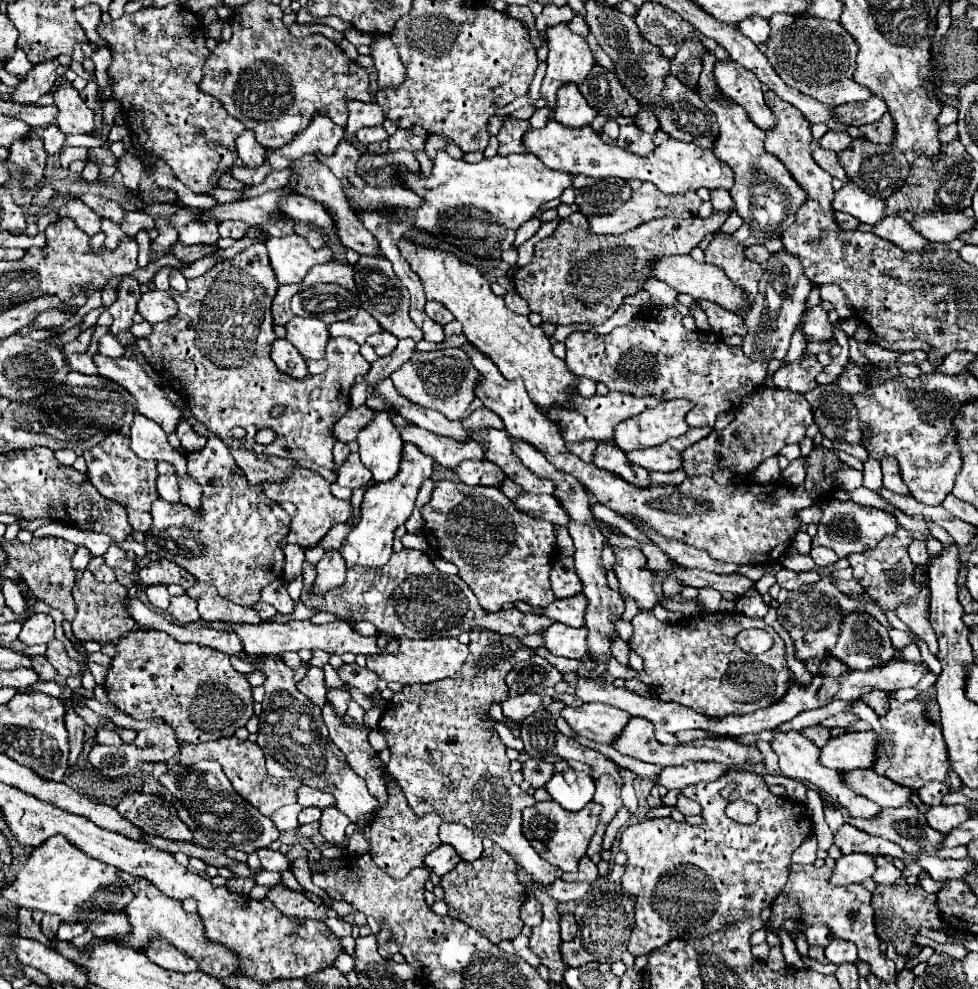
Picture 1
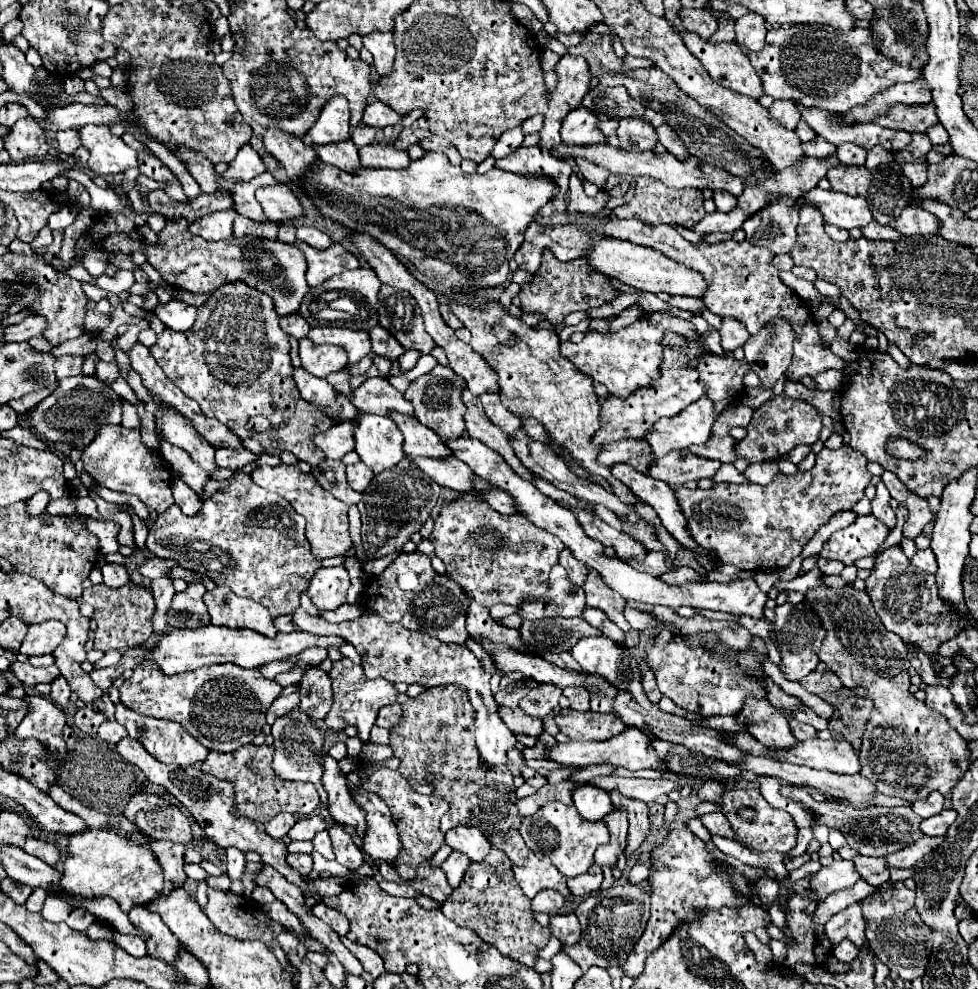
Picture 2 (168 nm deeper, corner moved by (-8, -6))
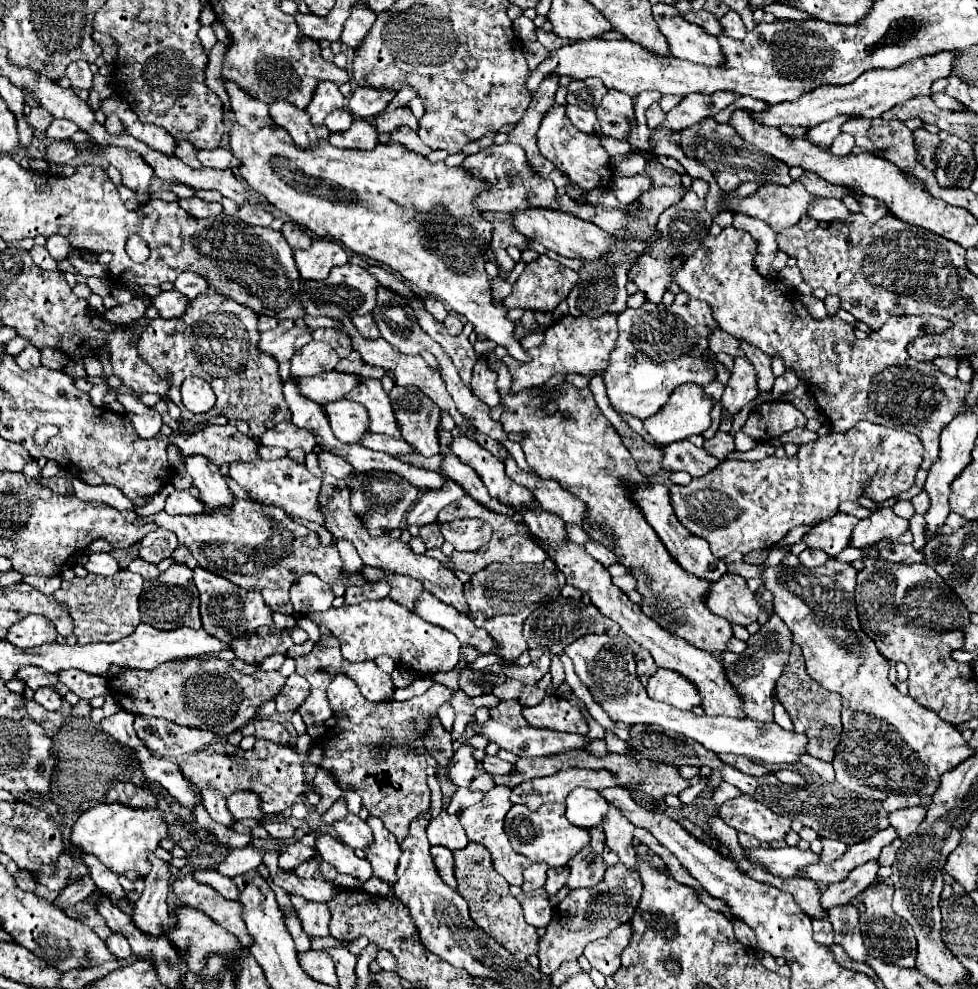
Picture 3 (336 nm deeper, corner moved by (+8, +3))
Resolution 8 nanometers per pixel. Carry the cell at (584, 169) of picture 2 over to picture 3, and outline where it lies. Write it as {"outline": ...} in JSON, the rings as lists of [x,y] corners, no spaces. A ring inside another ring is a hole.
{"outline":[[[554,104],[548,110],[548,114],[542,118],[542,124],[538,130],[538,148],[544,158],[548,158],[560,172],[564,172],[574,184],[578,184],[586,192],[600,186],[608,186],[612,180],[610,156],[602,148],[600,138],[594,134],[584,134],[578,128],[574,128],[564,112],[564,106]]]}

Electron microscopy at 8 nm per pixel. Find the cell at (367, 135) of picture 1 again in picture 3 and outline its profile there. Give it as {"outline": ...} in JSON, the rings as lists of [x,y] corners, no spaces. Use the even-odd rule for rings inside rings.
{"outline":[[[344,108],[340,110],[334,110],[332,114],[328,114],[328,118],[324,120],[324,126],[330,130],[330,132],[342,132],[342,130],[348,130],[350,124],[352,124],[352,114]]]}

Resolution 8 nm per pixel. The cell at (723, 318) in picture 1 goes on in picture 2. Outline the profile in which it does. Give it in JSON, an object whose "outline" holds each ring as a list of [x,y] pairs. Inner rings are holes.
{"outline":[[[724,317],[722,319],[722,327],[719,329],[719,334],[722,337],[724,351],[734,351],[736,347],[742,347],[746,343],[746,339],[750,337],[750,333],[746,331],[744,323],[740,323],[734,317]]]}

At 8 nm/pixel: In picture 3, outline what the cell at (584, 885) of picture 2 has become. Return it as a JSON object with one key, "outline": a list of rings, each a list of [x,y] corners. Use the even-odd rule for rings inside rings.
{"outline":[[[564,866],[564,868],[550,868],[550,870],[548,870],[548,880],[546,880],[546,884],[544,884],[546,894],[548,894],[548,896],[554,896],[554,894],[564,886],[566,878],[568,878],[568,868],[566,868],[566,866]]]}

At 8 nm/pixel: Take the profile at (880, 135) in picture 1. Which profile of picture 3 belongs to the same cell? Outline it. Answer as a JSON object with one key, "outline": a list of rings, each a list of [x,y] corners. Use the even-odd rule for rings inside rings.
{"outline":[[[916,130],[916,148],[918,148],[918,160],[928,168],[934,170],[936,162],[934,162],[934,150],[940,142],[940,138],[936,134],[928,134],[926,130]]]}

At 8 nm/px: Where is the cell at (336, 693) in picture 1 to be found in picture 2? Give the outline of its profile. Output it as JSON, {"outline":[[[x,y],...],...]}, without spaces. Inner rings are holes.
{"outline":[[[342,657],[340,661],[334,663],[332,671],[328,673],[332,679],[332,691],[334,691],[334,705],[332,711],[328,713],[328,719],[324,719],[324,723],[334,729],[334,731],[342,731],[348,725],[356,725],[358,727],[358,737],[368,743],[370,737],[370,729],[374,727],[376,715],[384,705],[392,705],[396,701],[396,689],[392,683],[388,683],[386,679],[368,679],[364,675],[364,669],[360,665],[354,665],[350,659]]]}

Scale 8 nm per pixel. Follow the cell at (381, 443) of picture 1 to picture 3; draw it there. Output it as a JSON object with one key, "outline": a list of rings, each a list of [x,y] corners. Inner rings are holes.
{"outline":[[[348,398],[326,402],[322,410],[340,442],[360,442],[364,432],[368,432],[368,412]]]}

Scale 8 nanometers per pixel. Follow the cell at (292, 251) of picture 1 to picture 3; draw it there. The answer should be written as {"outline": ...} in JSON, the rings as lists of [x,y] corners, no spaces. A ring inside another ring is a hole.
{"outline":[[[316,240],[310,250],[296,250],[294,258],[304,280],[326,280],[334,266],[348,262],[346,250],[332,240]]]}

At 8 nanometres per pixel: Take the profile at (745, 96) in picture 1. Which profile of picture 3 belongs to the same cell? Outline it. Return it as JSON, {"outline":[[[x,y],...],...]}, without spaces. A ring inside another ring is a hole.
{"outline":[[[652,6],[652,12],[672,56],[704,66],[718,66],[724,60],[718,38],[708,34],[704,28],[684,20],[684,16],[674,6]]]}

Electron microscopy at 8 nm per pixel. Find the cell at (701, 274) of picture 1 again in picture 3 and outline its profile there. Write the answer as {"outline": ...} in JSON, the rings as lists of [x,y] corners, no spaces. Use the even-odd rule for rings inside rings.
{"outline":[[[528,208],[528,210],[514,210],[512,222],[520,234],[524,234],[530,240],[540,242],[548,250],[554,250],[560,256],[566,258],[578,258],[578,260],[598,260],[600,256],[608,254],[610,248],[622,248],[620,242],[616,242],[608,232],[600,230],[592,222],[580,220],[568,212],[552,210],[552,208]]]}

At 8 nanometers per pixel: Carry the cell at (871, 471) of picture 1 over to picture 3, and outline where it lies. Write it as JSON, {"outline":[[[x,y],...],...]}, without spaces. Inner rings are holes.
{"outline":[[[878,510],[870,518],[860,520],[856,524],[848,546],[864,548],[864,546],[872,546],[884,538],[896,540],[900,534],[904,534],[908,530],[908,526],[910,526],[910,522],[904,518],[898,518],[892,510]]]}

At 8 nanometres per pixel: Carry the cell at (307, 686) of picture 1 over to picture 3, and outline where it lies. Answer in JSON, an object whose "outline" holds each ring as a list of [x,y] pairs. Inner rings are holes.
{"outline":[[[296,672],[288,676],[284,690],[276,696],[276,710],[278,712],[294,712],[300,708],[304,698],[308,696],[308,682],[300,678]]]}

